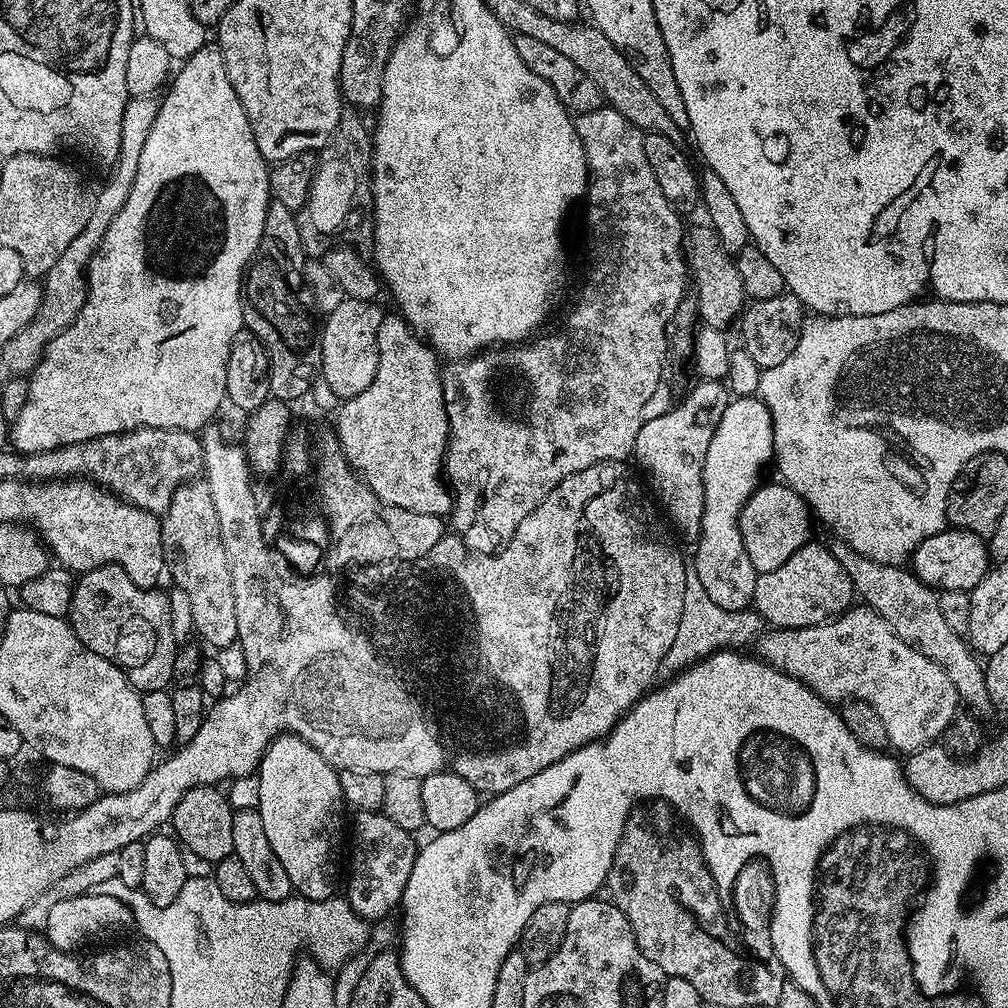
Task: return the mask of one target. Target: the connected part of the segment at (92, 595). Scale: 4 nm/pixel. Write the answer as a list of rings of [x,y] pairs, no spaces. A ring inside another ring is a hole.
[[[103,564],[79,573],[66,617],[76,637],[94,654],[122,669],[125,678],[141,694],[163,692],[173,683],[178,641],[171,630],[168,592],[160,591],[140,588],[122,566]]]

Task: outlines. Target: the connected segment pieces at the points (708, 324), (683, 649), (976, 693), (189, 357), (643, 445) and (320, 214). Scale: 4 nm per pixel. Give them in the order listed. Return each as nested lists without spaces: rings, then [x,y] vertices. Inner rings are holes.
[[[707,222],[696,224],[693,228],[691,225],[687,229],[686,240],[690,245],[690,255],[686,263],[694,281],[694,288],[696,284],[694,303],[703,327],[724,330],[727,329],[727,324],[735,325],[746,307],[746,297],[733,253],[720,245],[718,234]]]
[[[687,569],[684,584],[682,614],[678,625],[678,633],[672,646],[662,658],[658,673],[661,677],[676,675],[683,672],[690,665],[703,660],[710,653],[723,651],[729,648],[744,648],[753,645],[766,630],[766,621],[755,610],[742,612],[726,611],[718,606],[710,594],[703,589],[700,576],[695,569]]]
[[[836,538],[830,547],[834,558],[842,562],[842,570],[851,580],[853,591],[867,607],[875,610],[896,634],[917,651],[926,654],[936,665],[946,670],[946,676],[955,684],[957,699],[969,707],[973,715],[986,718],[995,711],[990,700],[983,665],[971,645],[952,630],[943,617],[939,593],[926,586],[914,572],[901,565],[874,562],[858,554],[845,540]]]
[[[219,47],[199,48],[189,60],[183,61],[171,77],[163,96],[164,100],[159,101],[160,109],[154,118],[154,126],[146,138],[146,146],[142,146],[142,158],[138,158],[138,174],[134,174],[130,198],[126,198],[126,206],[122,206],[114,222],[110,222],[110,230],[106,230],[98,250],[88,263],[86,302],[72,324],[52,339],[50,346],[44,350],[44,357],[27,377],[26,406],[22,406],[22,414],[18,414],[18,418],[10,424],[10,444],[17,452],[45,452],[106,434],[132,432],[135,428],[177,428],[199,433],[213,423],[212,415],[219,410],[220,403],[225,403],[226,362],[230,358],[230,346],[232,339],[245,327],[242,285],[246,279],[246,269],[252,263],[252,255],[258,250],[262,226],[266,226],[266,210],[270,203],[270,164],[258,150],[258,142],[254,142],[246,110],[242,110],[242,102],[238,102],[238,94],[234,94],[234,86],[226,74]]]
[[[701,379],[698,383],[700,384],[693,386],[692,393],[681,404],[679,401],[666,414],[662,414],[662,418],[644,421],[644,425],[638,430],[634,449],[634,460],[640,463],[641,470],[648,475],[647,483],[667,523],[691,542],[699,541],[702,530],[702,512],[706,506],[706,452],[710,450],[710,440],[722,414],[726,414],[730,399],[729,389],[721,381]]]
[[[348,106],[341,111],[336,133],[328,141],[328,145],[319,149],[316,171],[312,177],[312,189],[304,207],[296,213],[296,225],[300,241],[304,247],[305,257],[320,258],[331,250],[336,240],[344,232],[348,219],[355,212],[367,213],[372,206],[372,132],[364,125],[364,120],[357,109]]]

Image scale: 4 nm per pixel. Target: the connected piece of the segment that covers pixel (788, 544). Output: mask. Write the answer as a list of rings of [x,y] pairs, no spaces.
[[[761,483],[756,493],[745,502],[743,510],[740,511],[742,542],[757,573],[778,570],[778,566],[782,566],[782,562],[786,562],[790,554],[794,554],[802,545],[809,543],[811,536],[808,535],[812,532],[812,524],[814,525],[810,509],[803,498],[787,484],[775,483]]]

